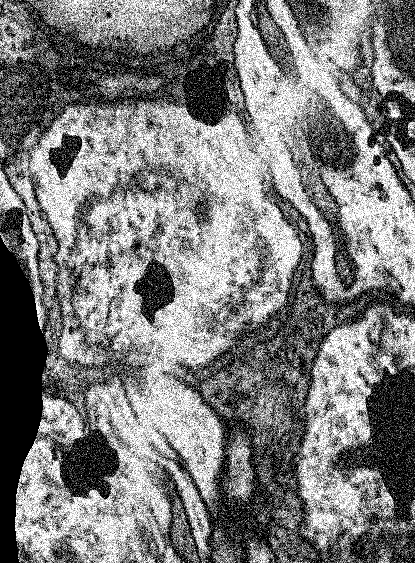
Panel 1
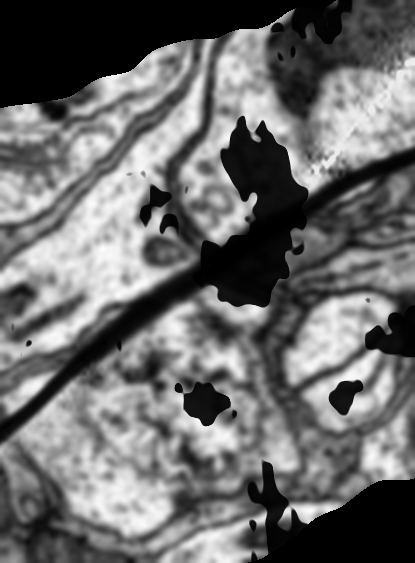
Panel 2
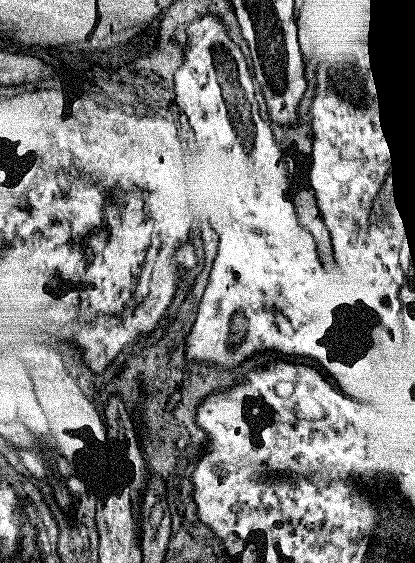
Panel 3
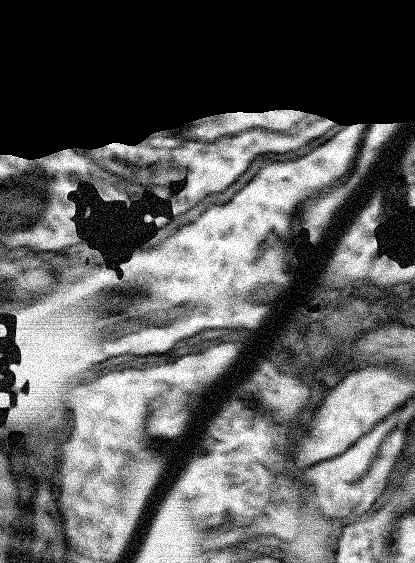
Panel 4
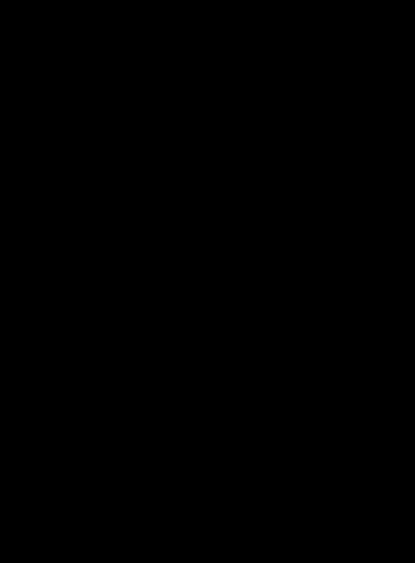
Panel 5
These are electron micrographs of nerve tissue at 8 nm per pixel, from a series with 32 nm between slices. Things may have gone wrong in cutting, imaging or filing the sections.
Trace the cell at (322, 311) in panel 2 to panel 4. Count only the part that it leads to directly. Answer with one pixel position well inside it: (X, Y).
(351, 409)

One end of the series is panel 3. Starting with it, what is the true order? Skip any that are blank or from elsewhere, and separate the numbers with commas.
3, 2, 4, 1

